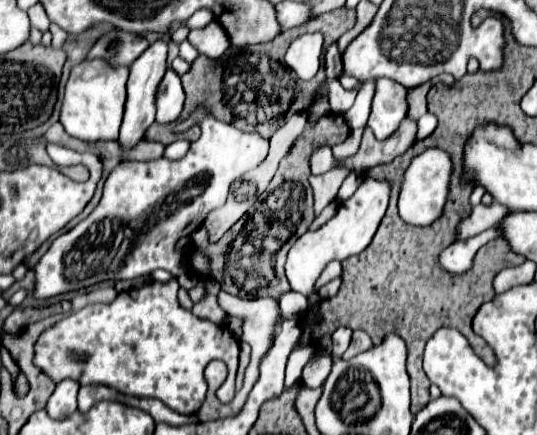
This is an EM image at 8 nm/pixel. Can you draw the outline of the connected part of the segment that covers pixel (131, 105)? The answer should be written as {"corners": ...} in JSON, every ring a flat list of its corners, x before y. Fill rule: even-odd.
{"corners":[[165,40,153,42,149,50,145,50,145,54,141,54,141,58,137,58,137,62,133,62,133,66,129,68,127,102,125,102,125,114,123,114,123,124,119,132,119,144,123,148,133,148,139,140,143,140,145,130,155,122,155,94,157,94,159,82,165,76,165,70,167,70,167,42]]}

